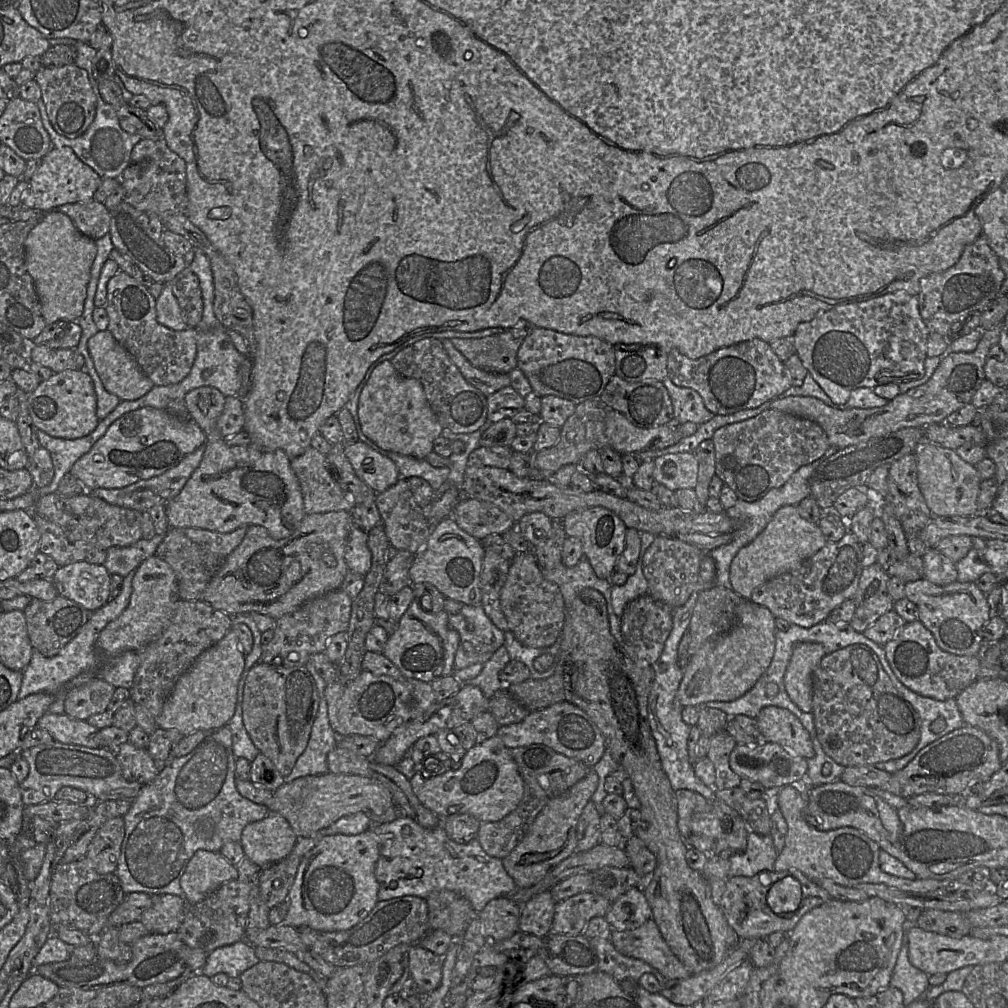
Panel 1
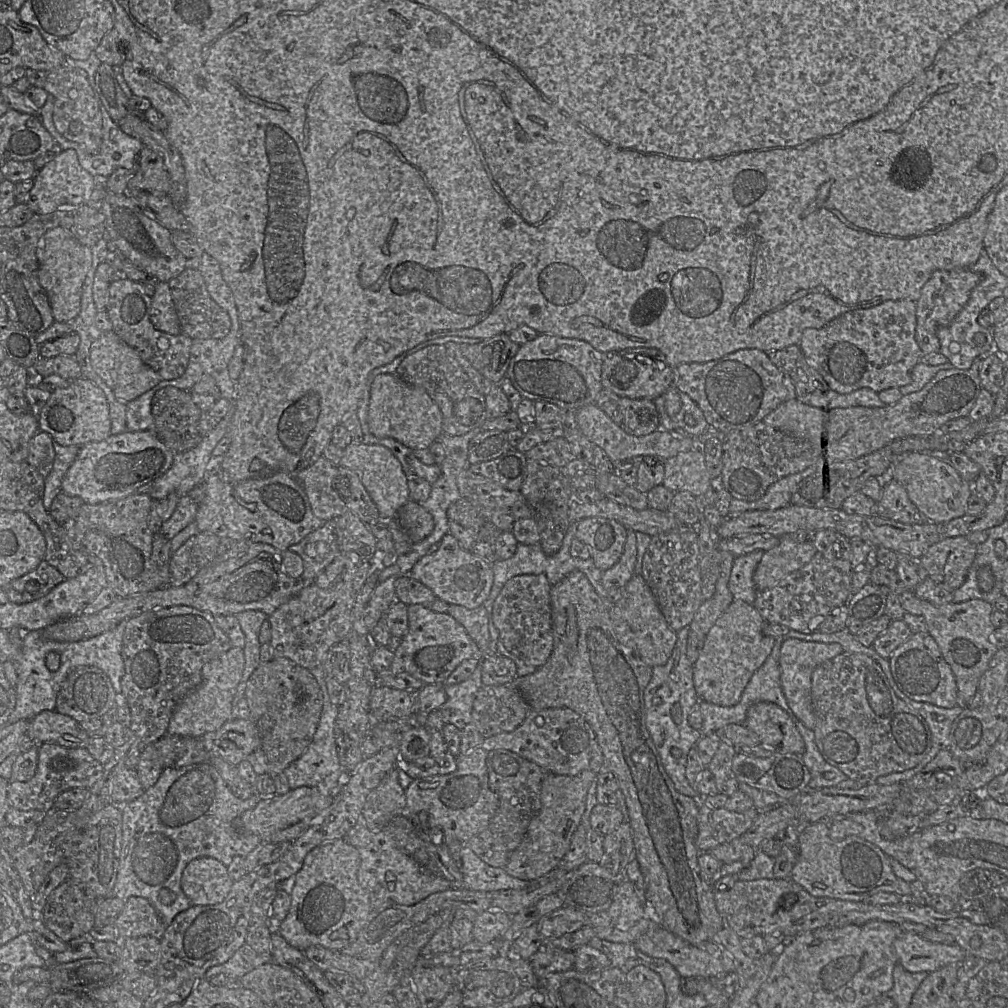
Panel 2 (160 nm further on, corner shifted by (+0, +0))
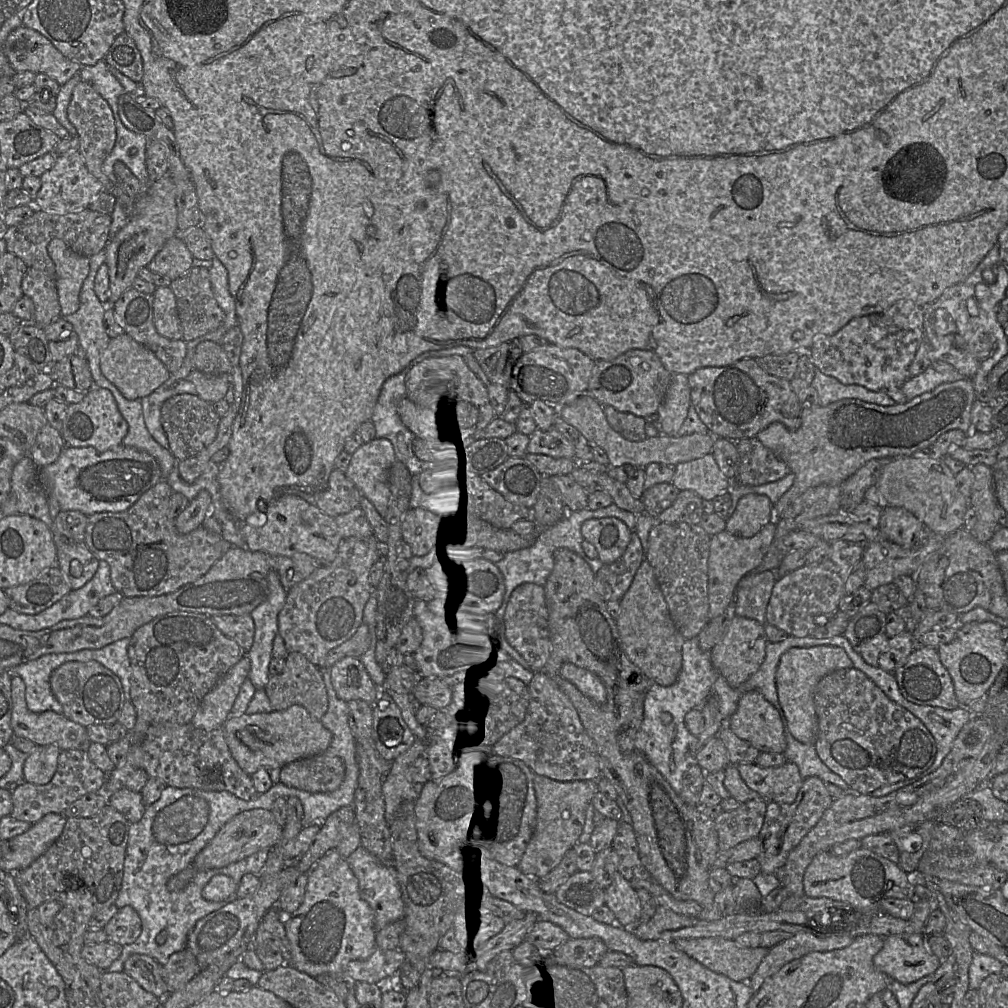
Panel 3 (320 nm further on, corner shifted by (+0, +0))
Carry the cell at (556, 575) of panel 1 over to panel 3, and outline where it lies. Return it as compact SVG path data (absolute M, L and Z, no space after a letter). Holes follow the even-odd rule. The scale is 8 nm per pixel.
M612 504L602 509L582 509L577 511L568 511L563 519L545 529L537 529L536 537L533 544L525 549L504 553L504 557L495 563L501 572L504 580L504 594L501 604L507 604L513 590L522 583L535 583L545 586L546 581L554 568L554 552L559 548L567 548L580 557L582 557L589 565L591 565L594 573L602 566L602 563L596 559L587 557L581 547L583 537L581 534L581 526L585 520L591 518L615 517L623 521L627 527L635 531L636 515L633 512L624 510Z

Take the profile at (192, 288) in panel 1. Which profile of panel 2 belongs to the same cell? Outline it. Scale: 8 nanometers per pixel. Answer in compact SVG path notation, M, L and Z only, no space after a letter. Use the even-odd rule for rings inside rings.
M186 268L168 281L181 331L191 339L219 339L225 337L231 328L231 319L210 297L206 283L198 269Z

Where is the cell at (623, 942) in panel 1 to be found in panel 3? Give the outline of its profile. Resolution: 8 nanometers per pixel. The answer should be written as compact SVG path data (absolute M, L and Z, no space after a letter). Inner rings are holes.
M720 937L679 938L673 943L706 968L746 983L769 951L762 946L742 947L734 940Z

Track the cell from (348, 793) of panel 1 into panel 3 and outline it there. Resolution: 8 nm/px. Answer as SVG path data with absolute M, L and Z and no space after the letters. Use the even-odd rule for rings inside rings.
M256 808L243 811L231 818L215 837L198 853L191 865L172 876L167 882L169 891L184 889L199 871L222 868L242 860L260 850L273 848L280 842L283 828L277 823L271 810Z

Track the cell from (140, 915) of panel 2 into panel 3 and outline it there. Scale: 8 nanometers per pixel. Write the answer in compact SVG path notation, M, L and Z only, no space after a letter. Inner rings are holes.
M130 905L118 909L117 913L103 927L108 942L126 945L133 943L142 931L138 912Z

